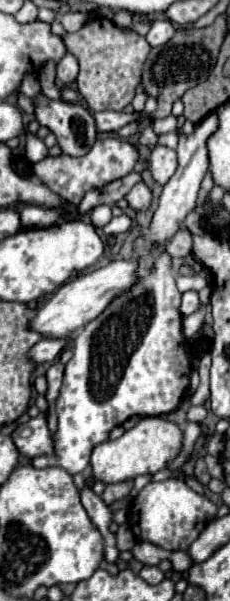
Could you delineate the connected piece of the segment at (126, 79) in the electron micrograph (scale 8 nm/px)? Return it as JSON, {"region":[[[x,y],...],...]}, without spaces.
{"region":[[[109,19],[87,21],[77,33],[69,33],[67,37],[61,37],[61,39],[67,51],[75,55],[79,61],[79,75],[75,81],[89,109],[93,113],[103,109],[123,111],[135,95],[135,89],[141,81],[143,63],[147,59],[147,53],[151,51],[151,45],[147,43],[147,39],[137,33],[119,31]]]}

